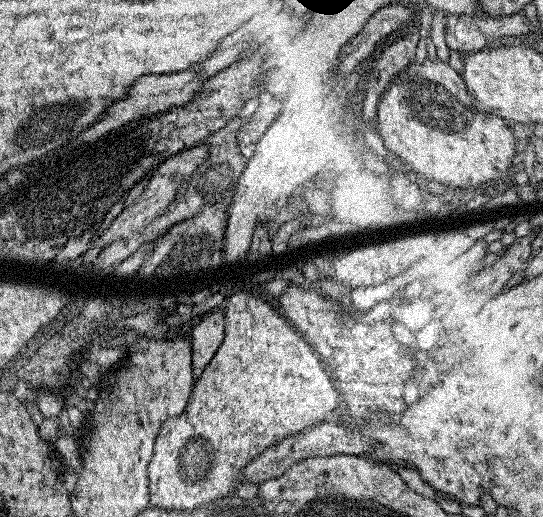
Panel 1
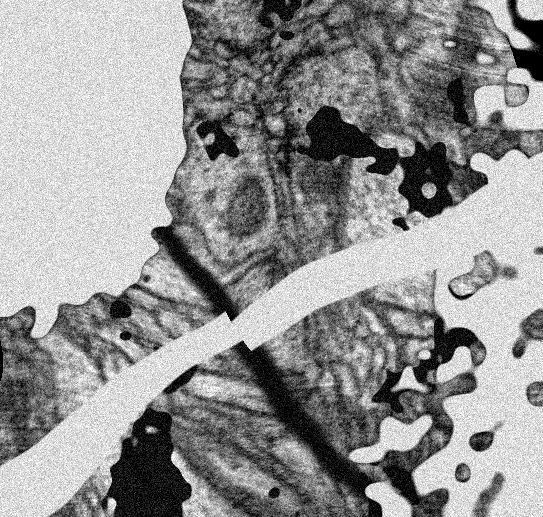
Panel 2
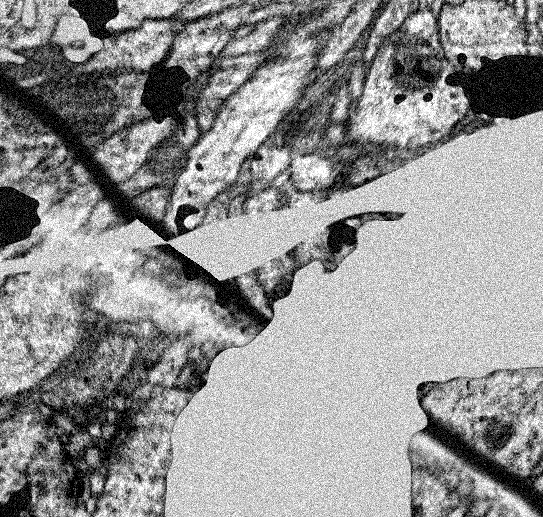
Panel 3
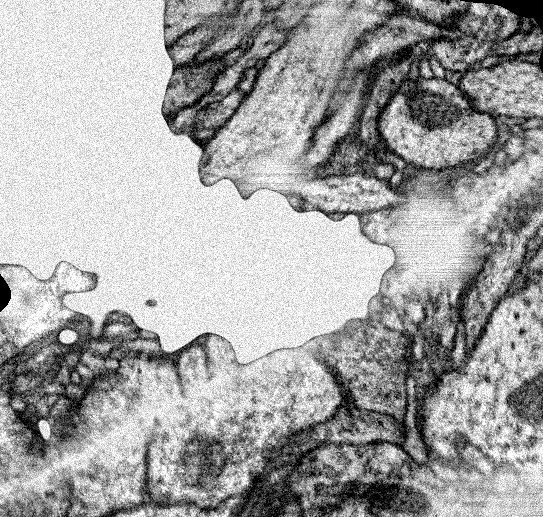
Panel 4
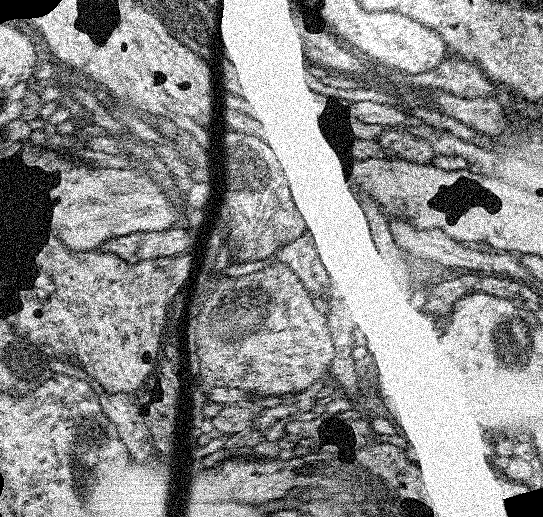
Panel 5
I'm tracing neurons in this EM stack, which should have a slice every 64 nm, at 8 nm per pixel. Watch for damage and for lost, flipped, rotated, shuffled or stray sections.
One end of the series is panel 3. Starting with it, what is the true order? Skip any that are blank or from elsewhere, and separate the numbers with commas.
3, 1, 4, 5, 2

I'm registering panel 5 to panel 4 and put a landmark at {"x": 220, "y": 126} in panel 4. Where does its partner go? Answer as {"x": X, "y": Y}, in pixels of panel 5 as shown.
{"x": 405, "y": 160}

